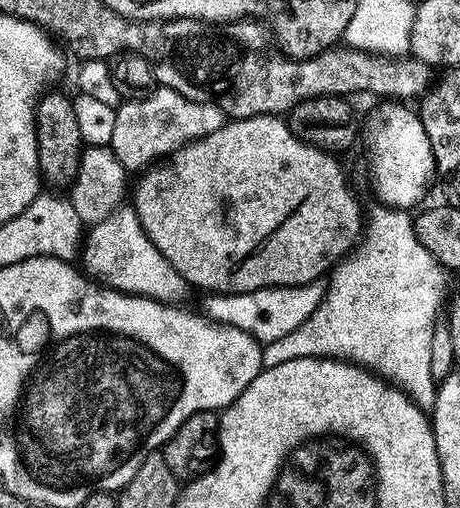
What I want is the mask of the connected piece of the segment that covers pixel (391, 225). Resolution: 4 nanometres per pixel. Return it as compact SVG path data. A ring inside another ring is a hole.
M378 206L369 212L365 235L361 243L346 258L334 265L327 280L327 293L321 306L285 338L277 338L265 346L266 367L293 362L293 358L327 356L331 360L349 360L400 387L420 408L430 410L435 404L437 381L430 370L430 338L437 319L435 299L439 296L439 282L435 278L437 263L418 241L415 221L410 211L390 206Z

